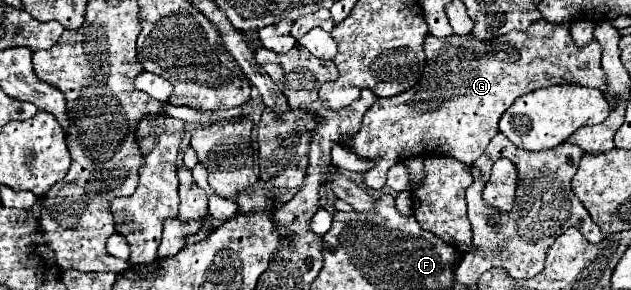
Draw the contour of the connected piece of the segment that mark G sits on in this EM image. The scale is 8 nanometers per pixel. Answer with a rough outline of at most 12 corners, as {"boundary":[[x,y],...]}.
{"boundary":[[538,20],[488,44],[424,44],[420,82],[378,98],[346,148],[464,164],[516,98],[608,90],[600,44]]}

